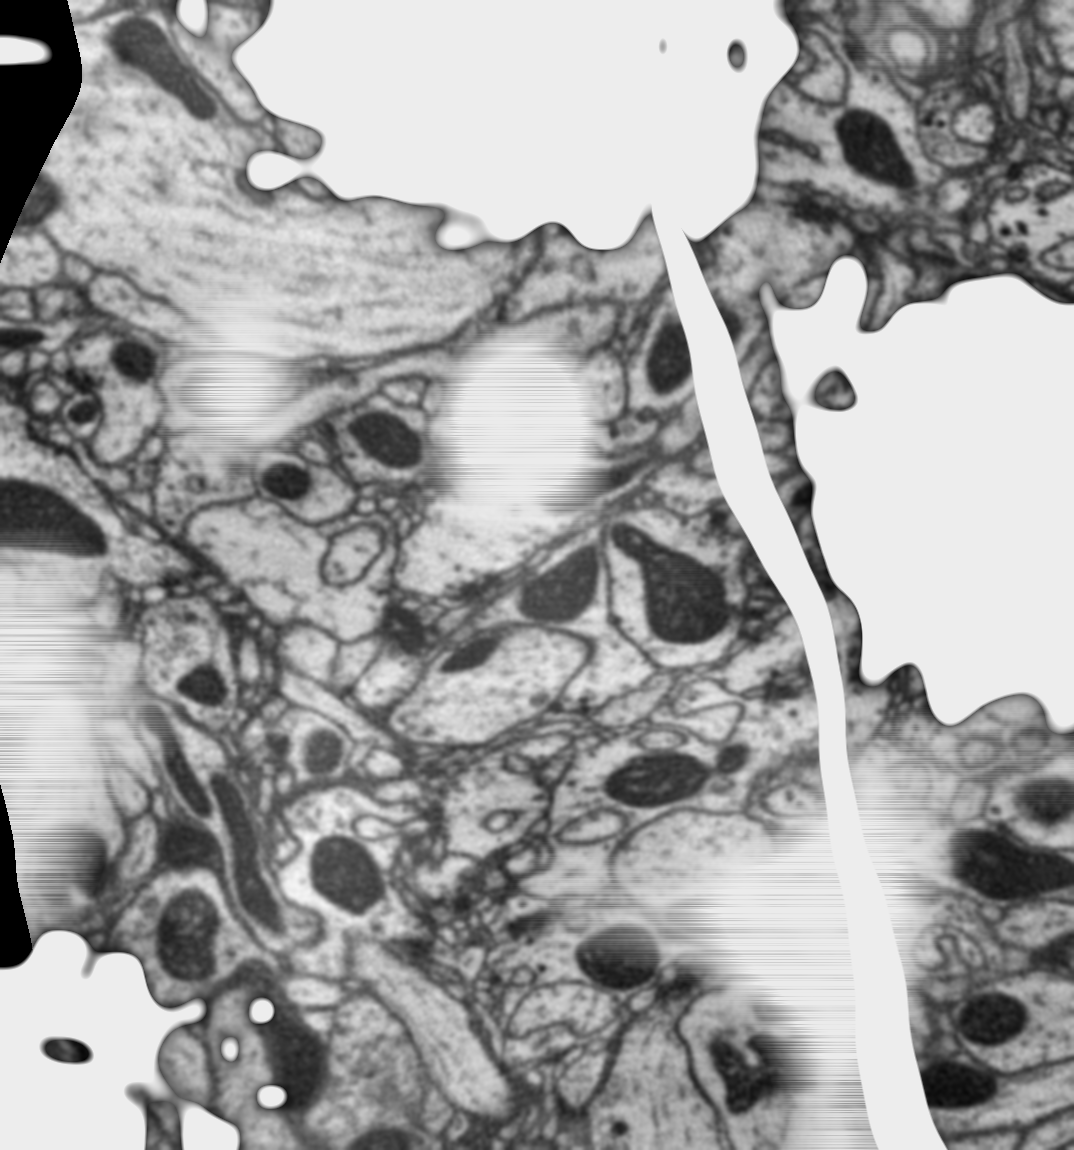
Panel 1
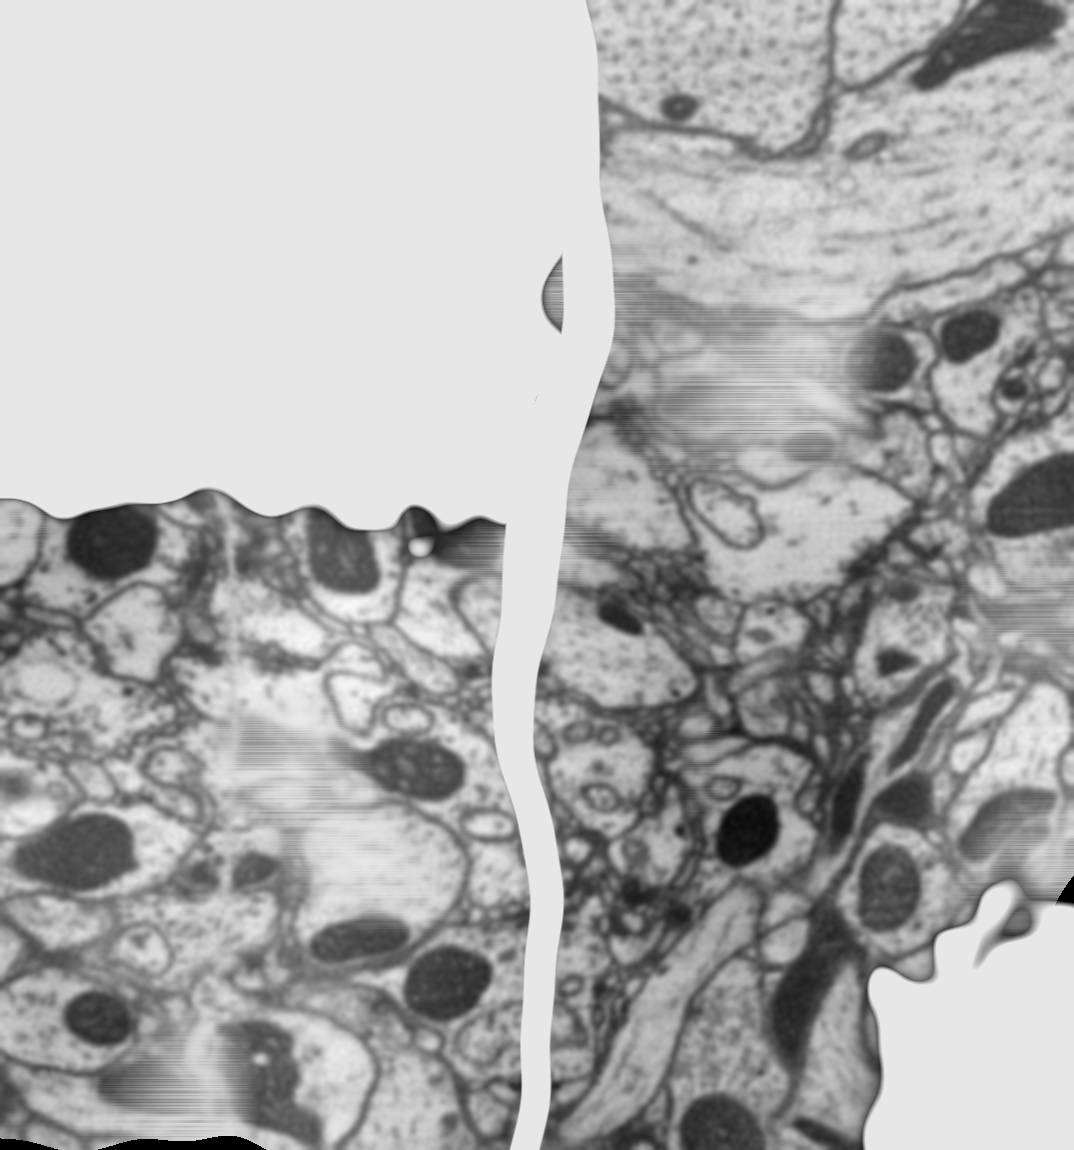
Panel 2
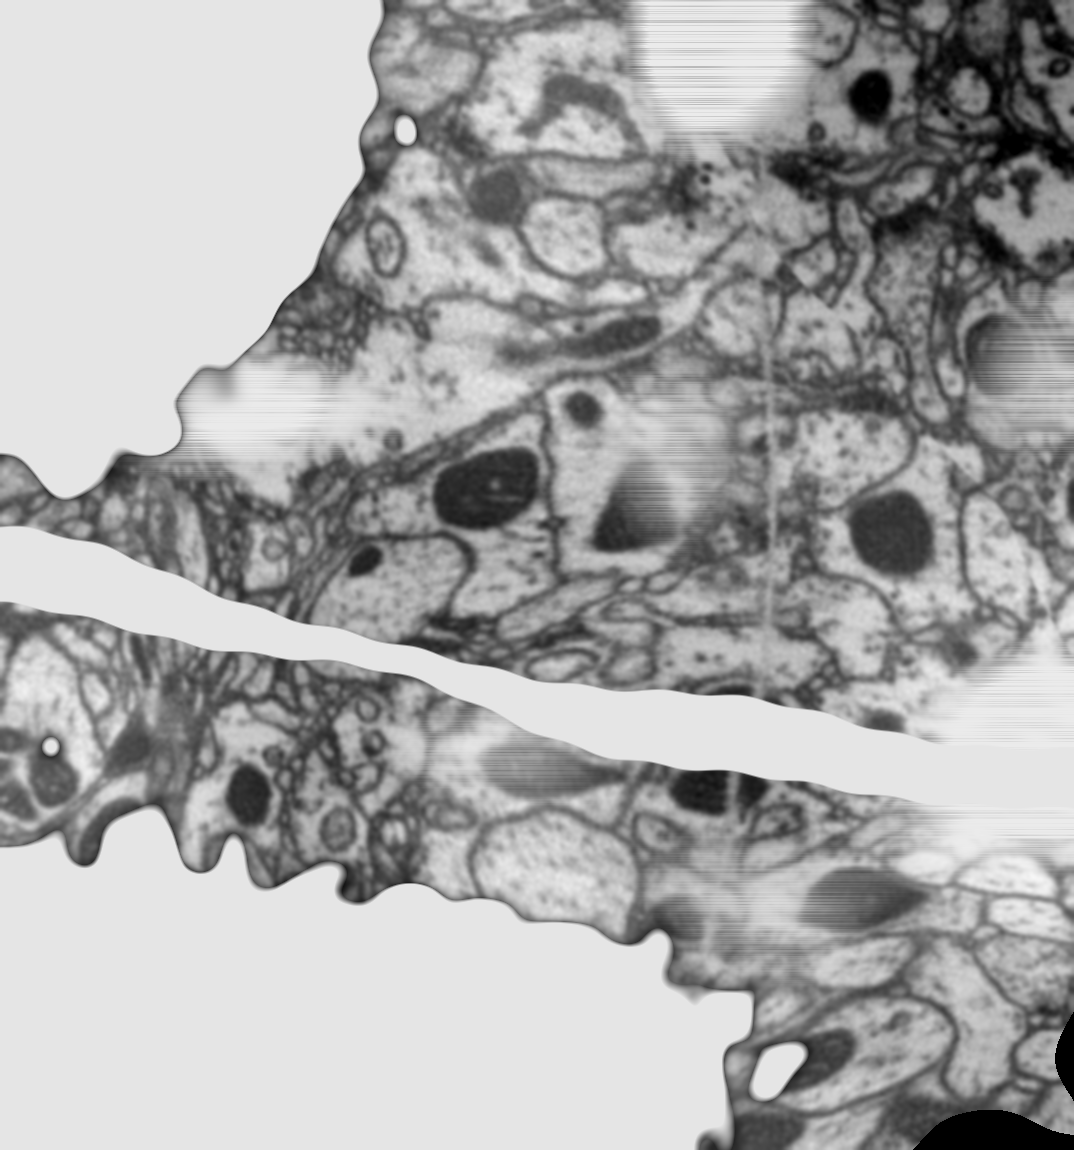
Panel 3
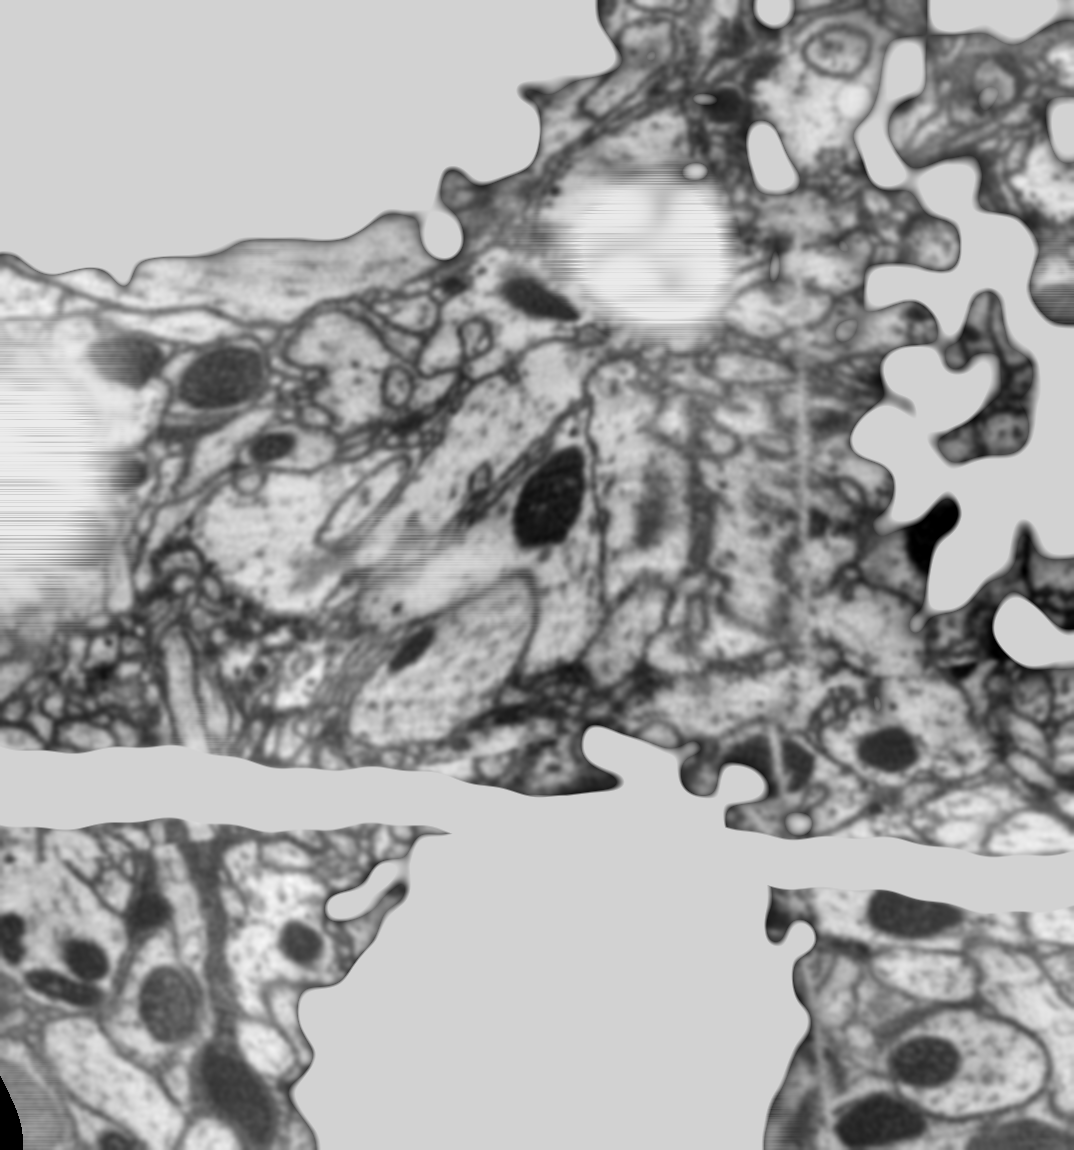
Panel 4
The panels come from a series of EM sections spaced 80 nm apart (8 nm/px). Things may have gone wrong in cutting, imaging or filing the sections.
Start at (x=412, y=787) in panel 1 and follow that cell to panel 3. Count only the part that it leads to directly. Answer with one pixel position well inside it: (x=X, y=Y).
(x=269, y=709)

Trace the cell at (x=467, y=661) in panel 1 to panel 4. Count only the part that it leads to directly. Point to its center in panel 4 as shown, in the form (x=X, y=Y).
(x=434, y=675)

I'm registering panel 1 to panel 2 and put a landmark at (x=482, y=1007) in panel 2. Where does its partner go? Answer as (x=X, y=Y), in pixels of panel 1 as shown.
(x=584, y=981)

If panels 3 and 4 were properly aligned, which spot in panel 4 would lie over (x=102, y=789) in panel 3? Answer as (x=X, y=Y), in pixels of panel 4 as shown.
(x=134, y=957)

